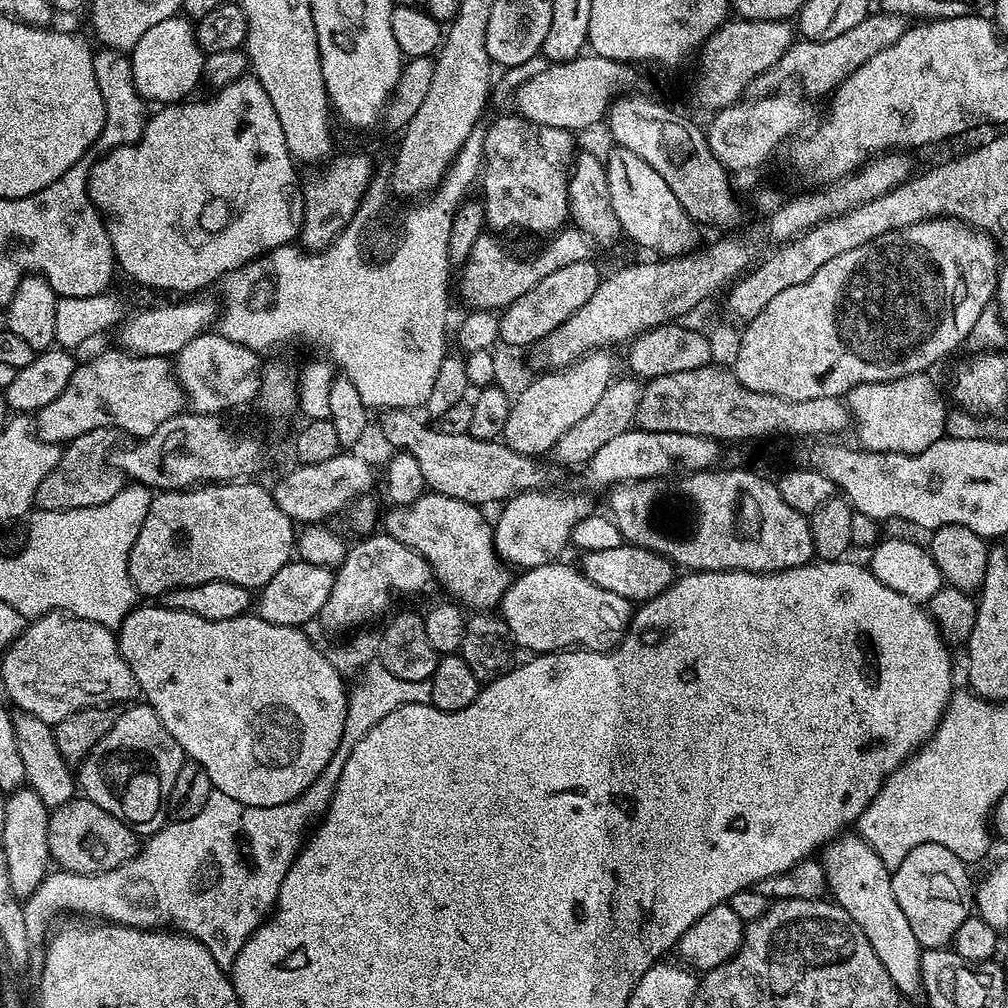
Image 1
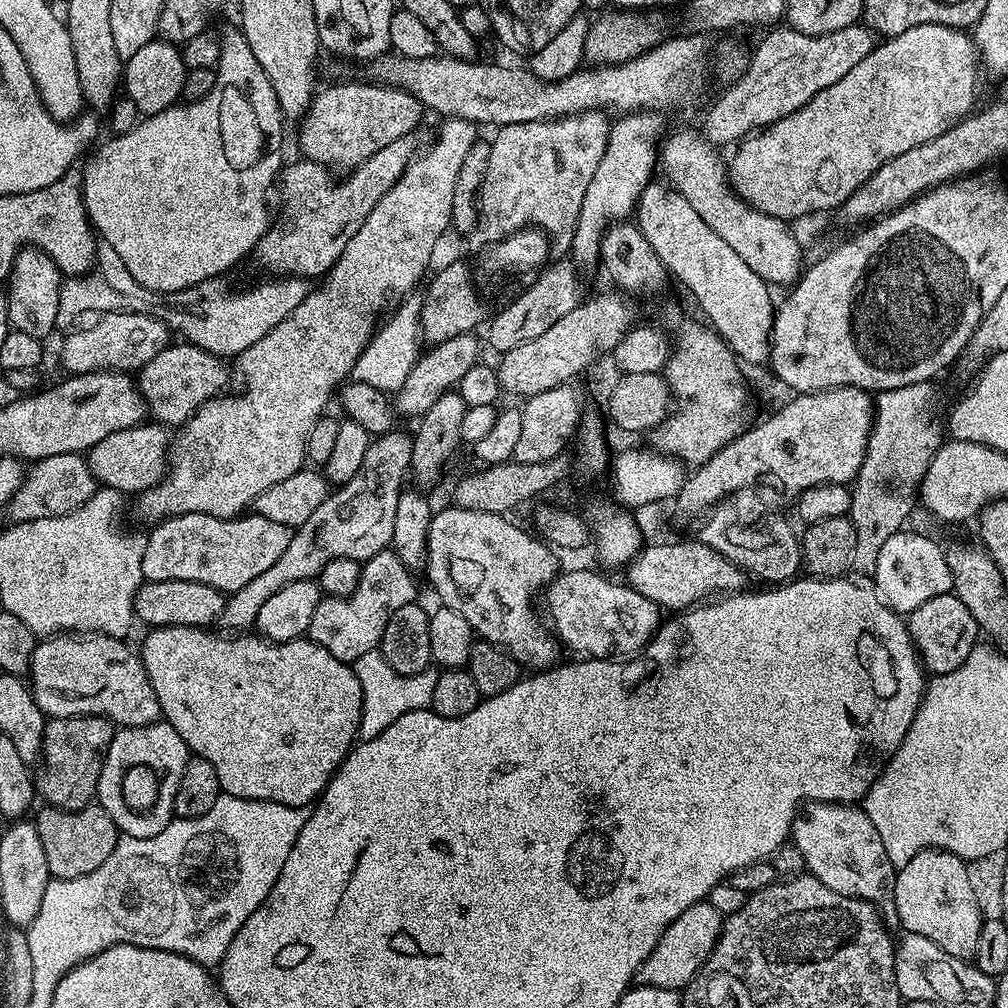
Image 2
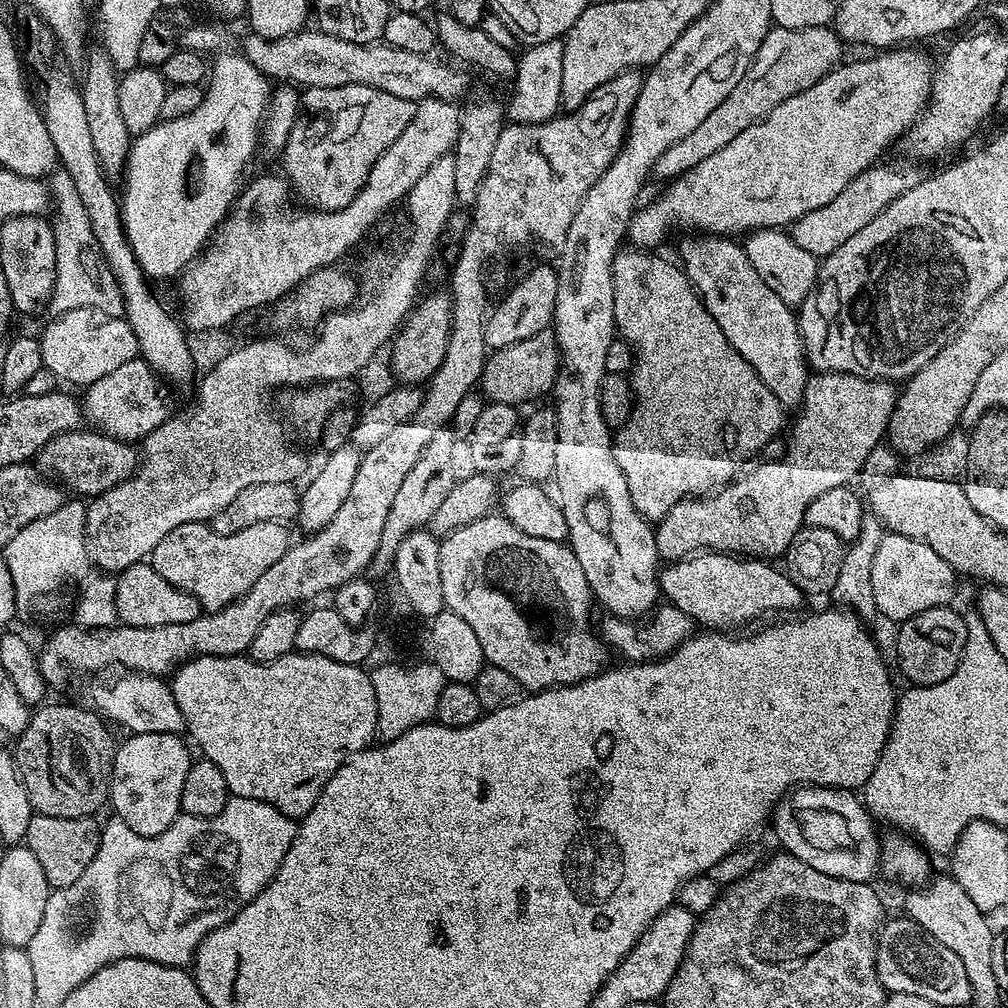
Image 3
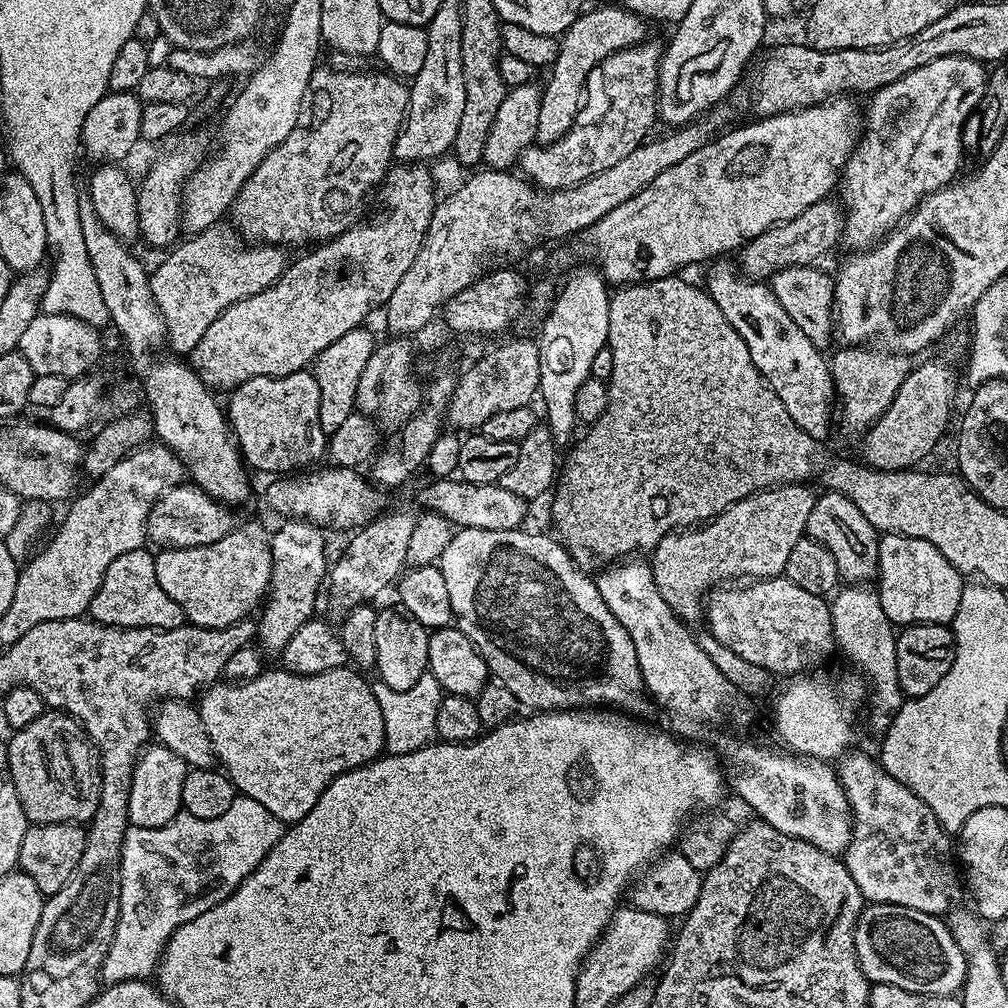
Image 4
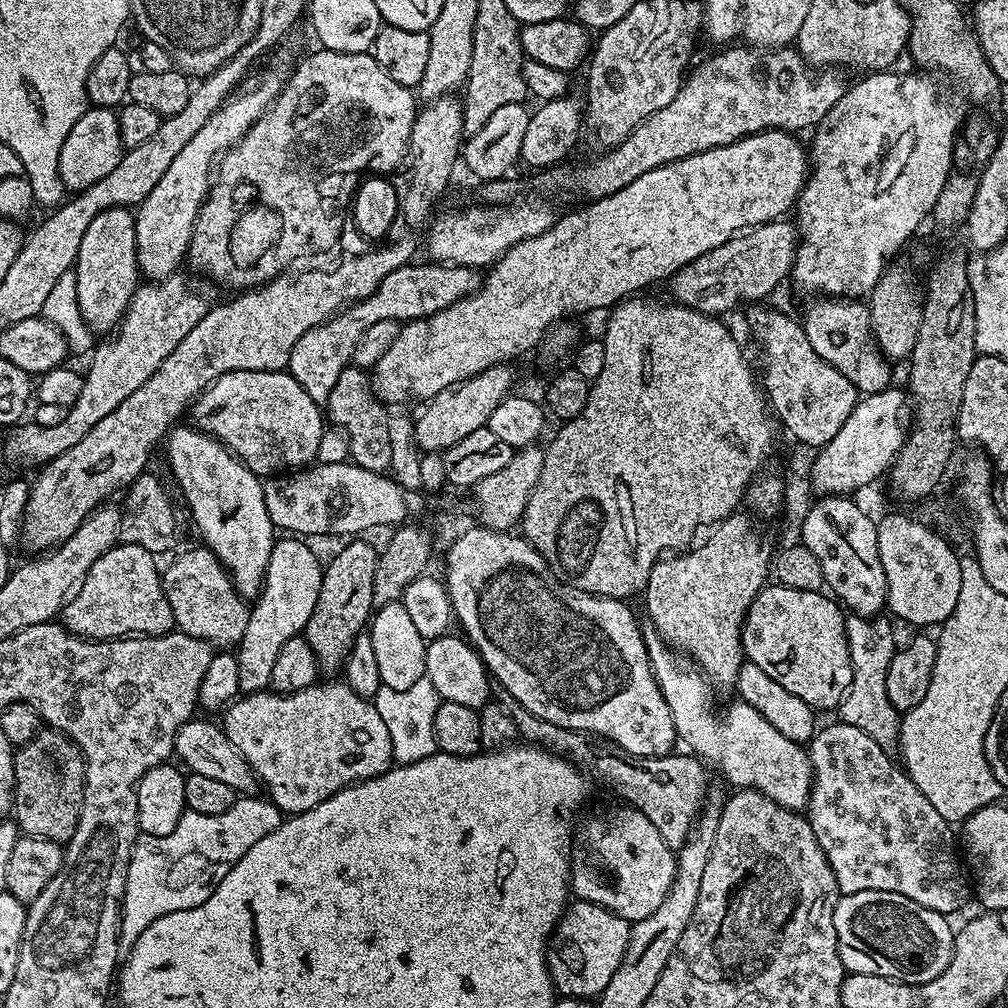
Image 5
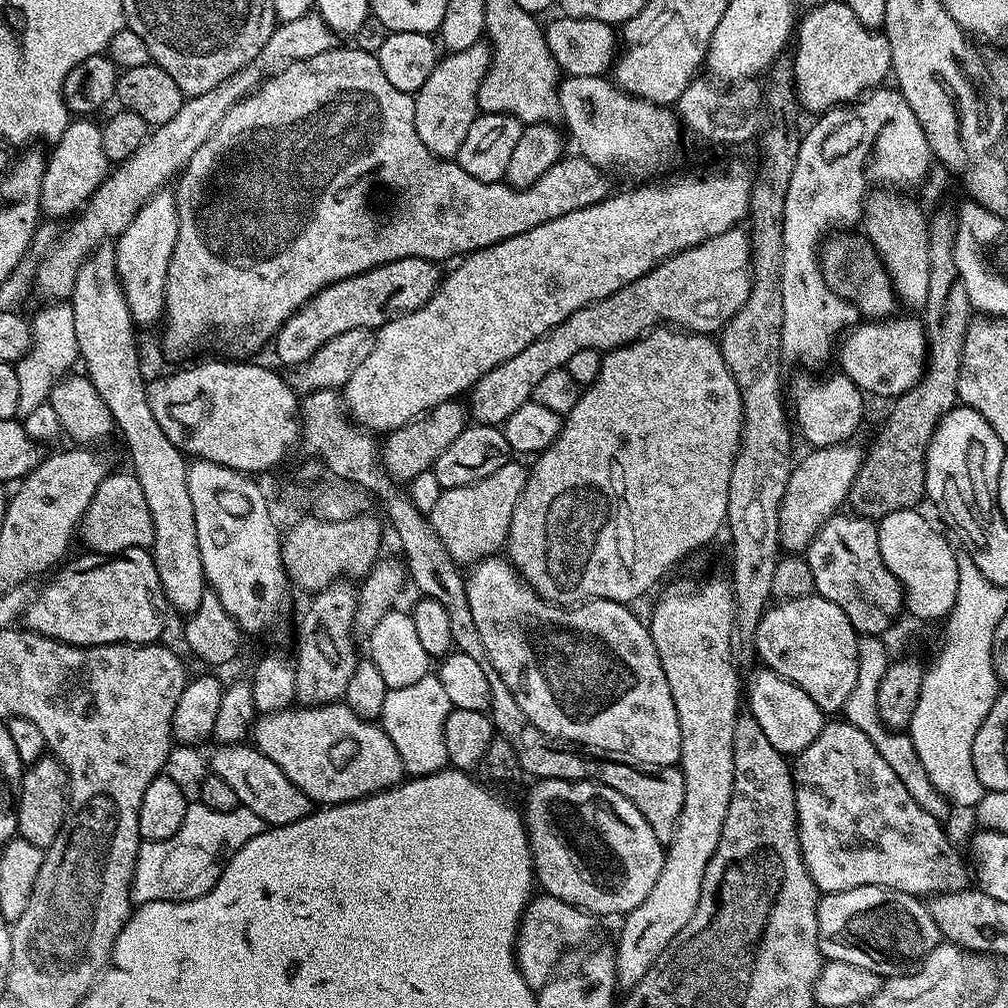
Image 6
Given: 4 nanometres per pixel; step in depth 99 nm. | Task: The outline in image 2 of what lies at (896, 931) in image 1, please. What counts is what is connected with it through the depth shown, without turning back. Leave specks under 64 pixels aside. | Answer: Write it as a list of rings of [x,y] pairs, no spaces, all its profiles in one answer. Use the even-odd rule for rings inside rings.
[[[809,803],[803,809],[802,818],[792,821],[790,840],[796,843],[808,867],[805,869],[830,886],[830,890],[856,900],[869,900],[881,913],[893,911],[890,893],[896,884],[897,869],[892,867],[886,846],[882,846],[882,834],[874,830],[874,822],[870,822],[863,807]]]

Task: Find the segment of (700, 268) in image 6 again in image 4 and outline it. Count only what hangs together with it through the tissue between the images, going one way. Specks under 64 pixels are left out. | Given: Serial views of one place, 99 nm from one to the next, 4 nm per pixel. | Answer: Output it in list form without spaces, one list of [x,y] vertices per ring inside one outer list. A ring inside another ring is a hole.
[[[821,202],[810,206],[798,214],[798,218],[776,224],[770,230],[758,234],[758,238],[749,240],[738,252],[744,275],[760,282],[781,268],[793,268],[798,264],[812,266],[820,262],[836,242],[838,244],[841,241],[844,231],[844,212],[839,203],[832,203]]]

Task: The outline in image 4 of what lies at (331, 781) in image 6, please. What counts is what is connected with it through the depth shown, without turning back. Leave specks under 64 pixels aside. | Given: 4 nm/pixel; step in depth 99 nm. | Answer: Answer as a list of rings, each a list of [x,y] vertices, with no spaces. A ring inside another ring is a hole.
[[[355,667],[335,668],[313,676],[298,676],[295,672],[279,671],[268,672],[268,670],[264,670],[252,680],[243,682],[217,682],[212,687],[204,689],[199,697],[198,707],[202,718],[202,726],[206,726],[206,734],[214,746],[219,767],[236,785],[237,793],[246,798],[254,798],[254,802],[266,806],[266,810],[270,810],[270,814],[274,814],[274,818],[278,818],[281,824],[291,826],[302,818],[306,818],[310,814],[310,810],[314,810],[318,798],[322,798],[326,786],[330,786],[330,782],[335,776],[341,776],[343,772],[349,772],[362,767],[363,764],[369,764],[371,760],[377,759],[385,751],[384,727],[382,726],[382,709],[378,707],[378,698],[374,694],[372,684],[369,681],[364,681],[360,677],[363,675]]]

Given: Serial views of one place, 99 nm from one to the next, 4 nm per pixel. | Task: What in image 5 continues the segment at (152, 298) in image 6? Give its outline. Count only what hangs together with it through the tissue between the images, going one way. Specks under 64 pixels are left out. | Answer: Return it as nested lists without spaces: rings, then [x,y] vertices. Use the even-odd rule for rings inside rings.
[[[268,72],[249,92],[226,100],[209,118],[206,126],[202,126],[202,130],[198,130],[186,146],[182,146],[174,162],[170,162],[170,170],[162,174],[158,186],[154,186],[154,190],[150,190],[150,194],[135,209],[136,262],[149,281],[159,282],[177,275],[179,268],[176,267],[180,263],[183,265],[188,255],[190,238],[200,216],[200,208],[208,197],[210,177],[218,157],[244,137],[248,127],[276,101],[281,87],[282,76],[280,78],[276,72]]]

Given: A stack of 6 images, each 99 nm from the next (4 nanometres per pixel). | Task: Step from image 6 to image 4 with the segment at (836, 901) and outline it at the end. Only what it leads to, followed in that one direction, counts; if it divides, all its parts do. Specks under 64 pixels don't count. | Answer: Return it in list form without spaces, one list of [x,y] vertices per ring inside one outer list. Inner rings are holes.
[[[868,904],[860,911],[854,930],[854,950],[860,963],[862,974],[872,984],[889,984],[890,986],[902,986],[902,990],[910,990],[914,994],[938,994],[939,996],[955,996],[963,989],[964,979],[968,976],[968,959],[962,954],[958,942],[950,934],[947,923],[939,916],[931,916],[922,910],[910,910],[910,906],[898,906],[897,904]]]

